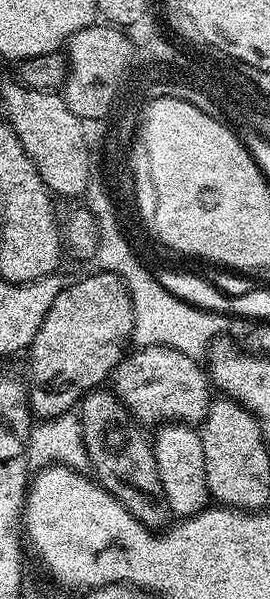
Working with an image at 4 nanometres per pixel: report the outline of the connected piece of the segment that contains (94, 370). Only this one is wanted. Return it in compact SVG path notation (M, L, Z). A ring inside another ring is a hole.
M96 270L93 276L84 276L77 284L69 283L54 298L54 306L46 310L42 326L26 349L28 356L28 405L32 407L33 417L52 420L64 412L73 411L83 400L85 392L101 387L109 379L126 355L132 339L134 310L132 295L124 279L113 272Z

